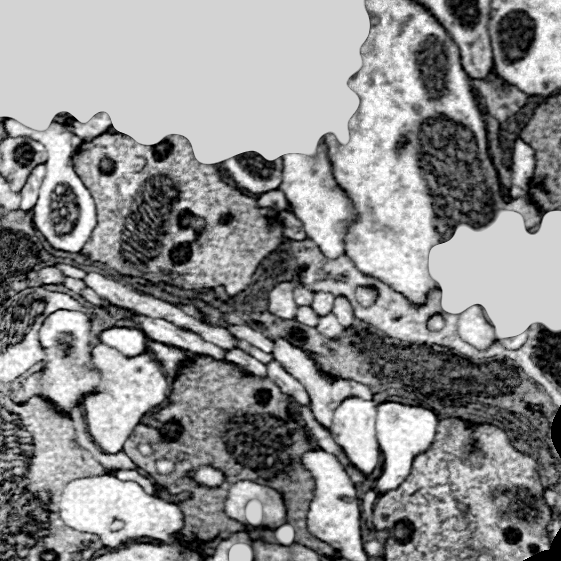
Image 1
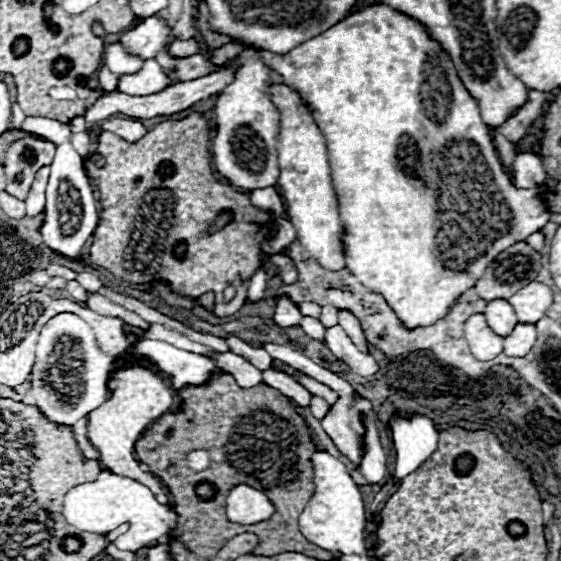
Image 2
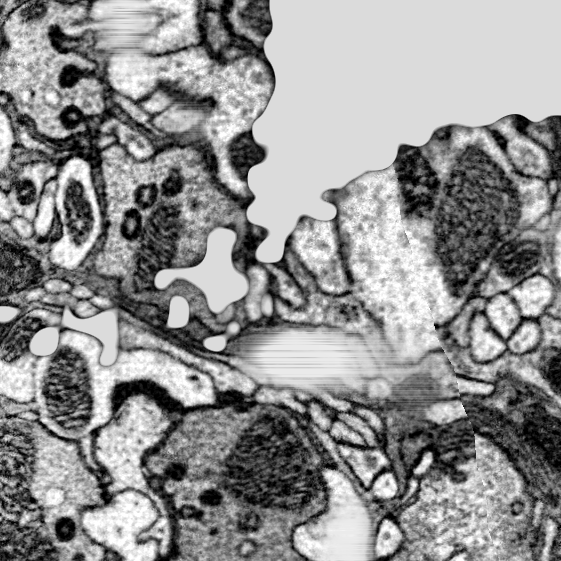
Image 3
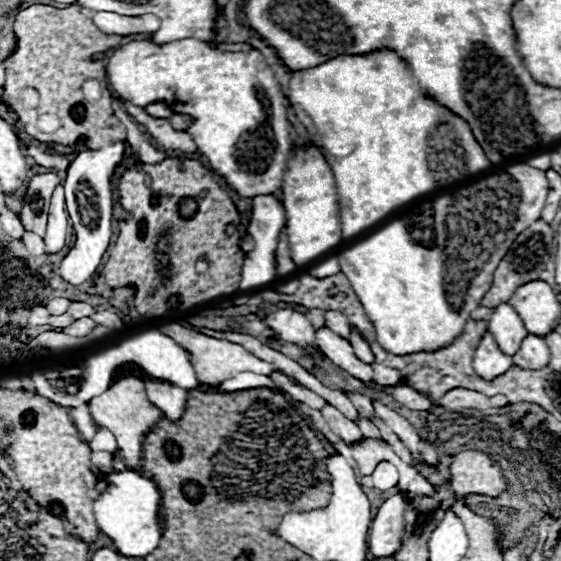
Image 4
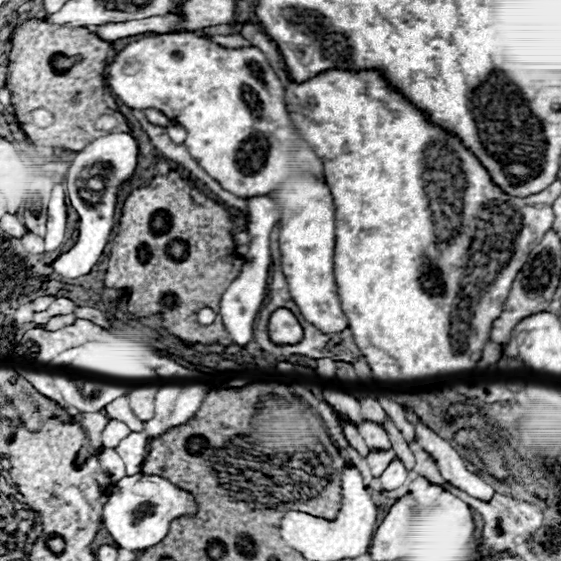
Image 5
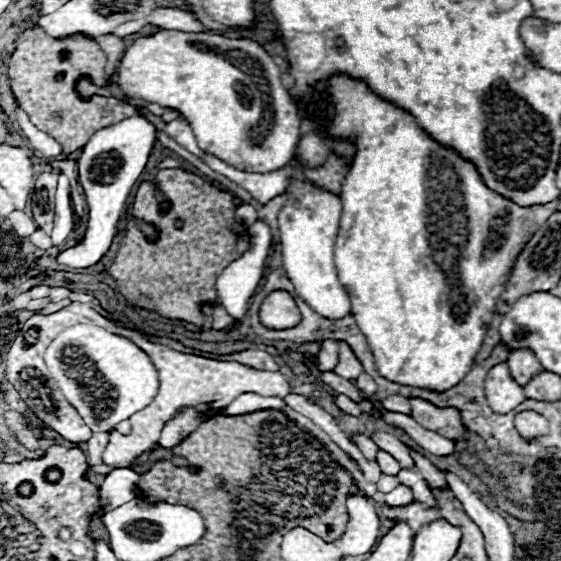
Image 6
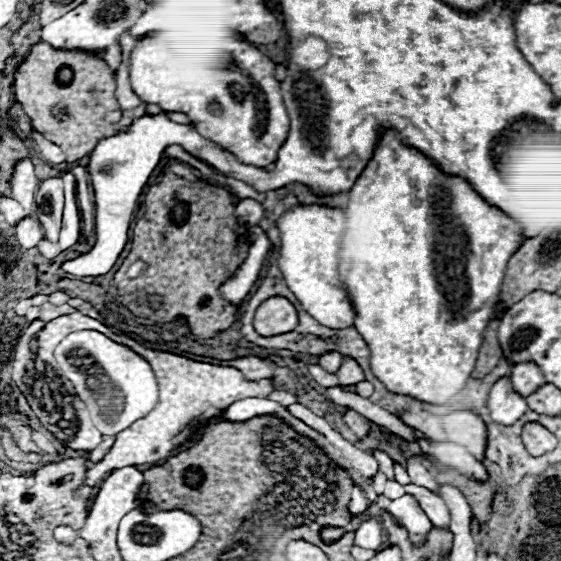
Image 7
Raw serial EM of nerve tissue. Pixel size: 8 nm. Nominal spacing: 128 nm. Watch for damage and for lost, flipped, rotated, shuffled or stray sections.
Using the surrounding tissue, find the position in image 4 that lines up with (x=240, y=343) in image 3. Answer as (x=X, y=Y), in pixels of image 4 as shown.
(x=231, y=316)

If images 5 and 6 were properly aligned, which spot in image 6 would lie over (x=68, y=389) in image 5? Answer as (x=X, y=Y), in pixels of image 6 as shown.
(x=67, y=409)

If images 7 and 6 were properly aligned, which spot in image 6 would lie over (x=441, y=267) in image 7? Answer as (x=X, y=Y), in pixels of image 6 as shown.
(x=441, y=267)

